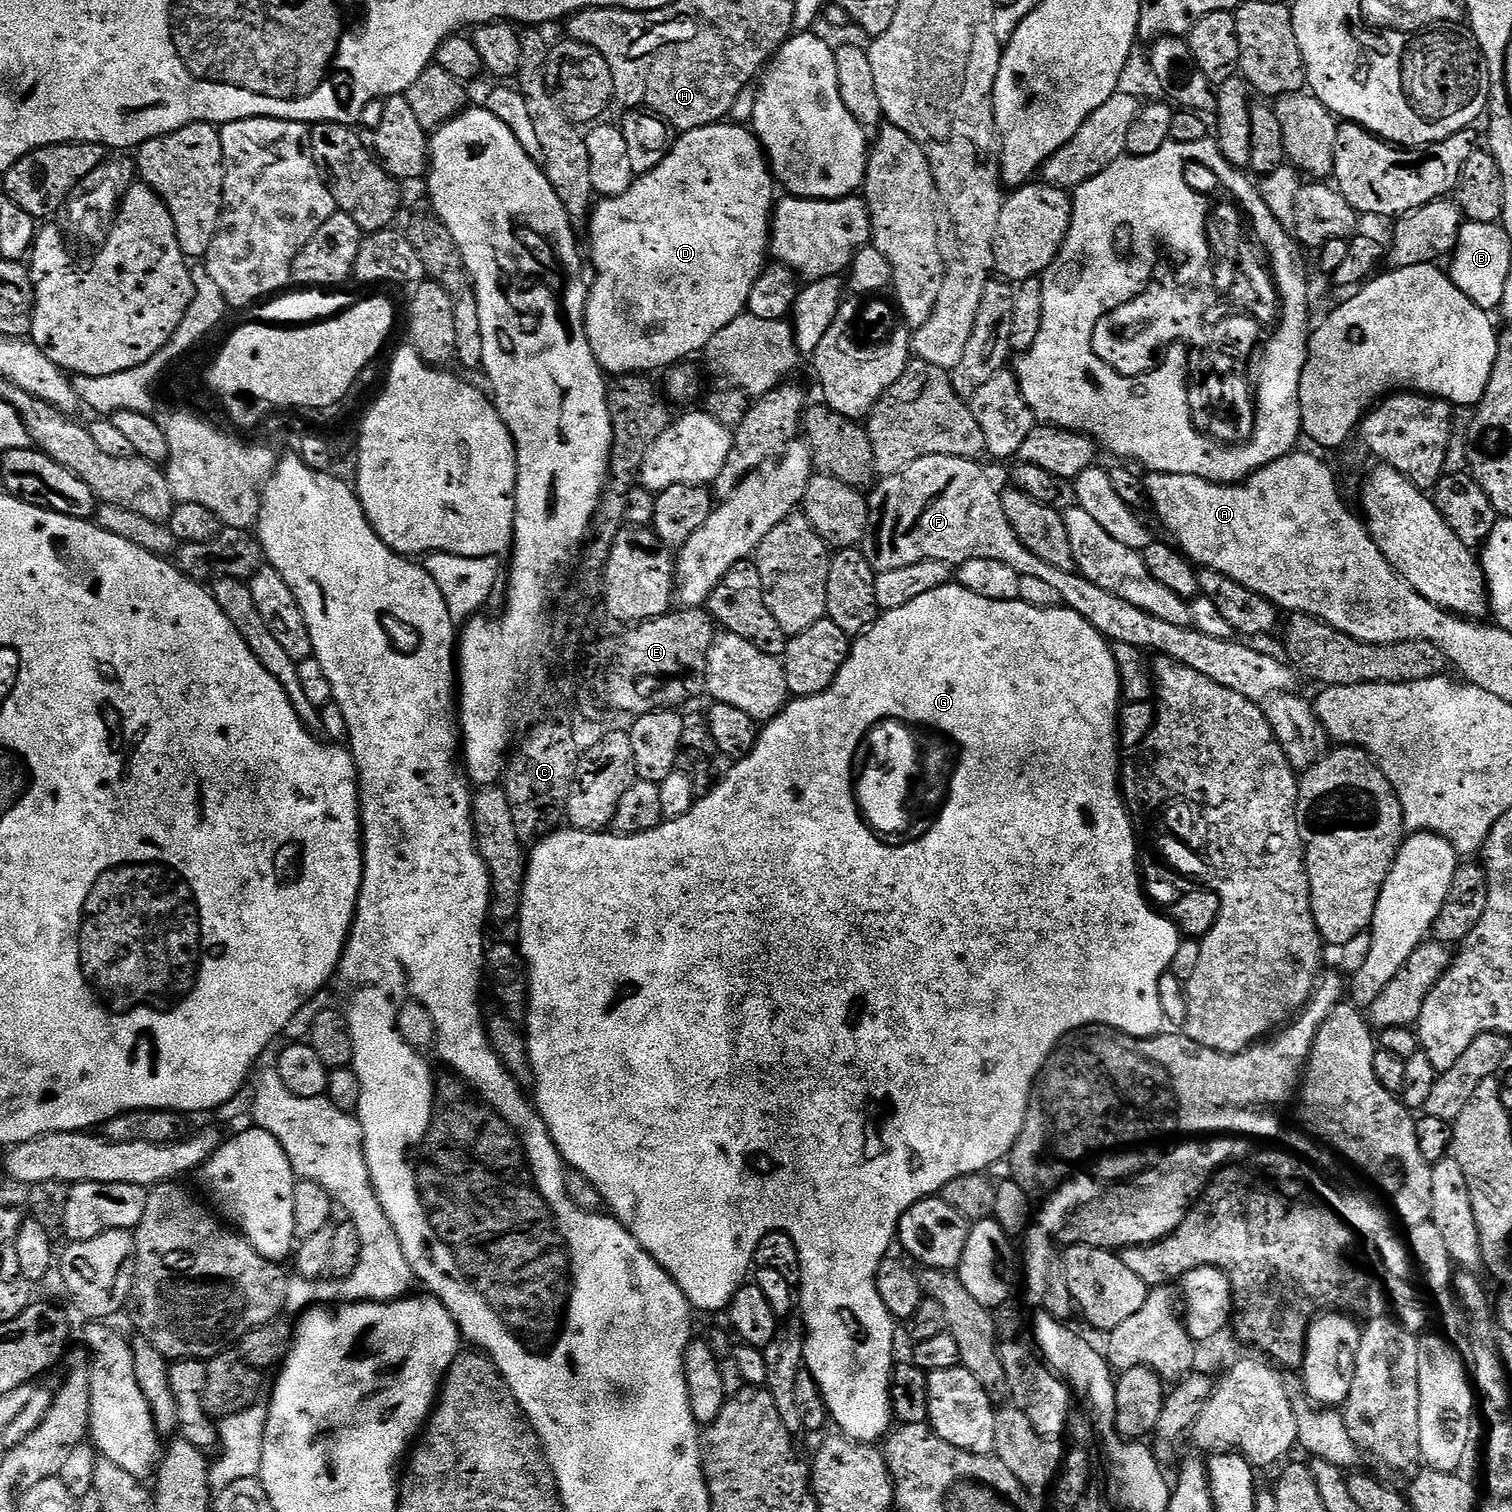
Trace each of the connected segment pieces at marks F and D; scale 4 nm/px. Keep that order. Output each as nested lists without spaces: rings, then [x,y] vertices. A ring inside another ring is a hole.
[[[931,456],[918,458],[918,462],[910,462],[906,470],[893,476],[883,477],[867,497],[868,525],[862,551],[872,569],[877,573],[902,570],[902,566],[914,566],[914,562],[923,560],[937,560],[953,566],[965,564],[974,558],[990,558],[994,562],[1006,562],[1006,566],[1010,566],[1010,570],[1014,570],[1021,577],[1029,576],[1047,582],[1058,594],[1063,607],[1082,614],[1111,643],[1126,642],[1127,645],[1147,650],[1149,653],[1152,651],[1160,656],[1169,656],[1182,666],[1190,666],[1190,670],[1198,670],[1198,674],[1206,674],[1206,678],[1218,682],[1218,686],[1226,686],[1226,690],[1234,690],[1234,694],[1242,694],[1242,698],[1250,698],[1257,702],[1267,702],[1273,696],[1293,691],[1297,687],[1295,684],[1296,680],[1298,681],[1298,673],[1291,663],[1283,659],[1280,661],[1278,657],[1271,656],[1268,652],[1259,652],[1243,639],[1214,638],[1210,634],[1202,634],[1197,628],[1191,626],[1183,628],[1176,626],[1174,622],[1154,618],[1154,614],[1138,606],[1132,606],[1130,602],[1126,602],[1126,598],[1118,598],[1118,594],[1110,594],[1110,590],[1102,590],[1102,586],[1094,586],[1094,582],[1081,576],[1079,571],[1058,570],[1058,566],[1050,566],[1050,562],[1030,554],[1030,550],[1022,546],[1018,534],[1014,534],[1014,526],[1010,526],[1006,510],[1002,510],[1001,489],[996,489],[995,482],[988,477],[988,472],[982,465],[983,463],[966,458]]]
[[[721,122],[711,124],[710,126],[702,126],[698,130],[690,130],[675,137],[672,148],[668,151],[668,156],[654,170],[650,170],[645,176],[633,179],[630,190],[626,190],[626,194],[618,194],[617,196],[609,196],[601,199],[599,203],[592,209],[592,214],[586,229],[588,240],[592,243],[592,260],[590,256],[590,268],[596,271],[596,277],[593,275],[590,280],[588,290],[588,305],[586,306],[586,314],[584,315],[584,329],[586,330],[586,338],[590,342],[590,350],[594,350],[594,358],[600,363],[600,369],[609,377],[630,376],[633,374],[656,374],[661,370],[667,370],[681,362],[692,358],[692,355],[703,353],[704,347],[710,342],[710,338],[714,338],[714,334],[718,334],[718,330],[722,330],[722,326],[730,326],[730,322],[734,322],[734,318],[745,315],[748,299],[750,298],[750,290],[754,290],[754,282],[758,280],[761,272],[766,267],[766,261],[770,256],[770,221],[772,219],[772,206],[774,203],[774,195],[772,196],[772,188],[774,189],[774,177],[772,170],[768,166],[768,157],[764,154],[764,147],[760,144],[760,140],[756,137],[756,133],[751,127],[743,124],[734,124],[731,122]]]

